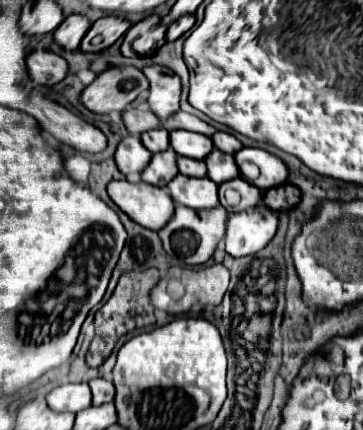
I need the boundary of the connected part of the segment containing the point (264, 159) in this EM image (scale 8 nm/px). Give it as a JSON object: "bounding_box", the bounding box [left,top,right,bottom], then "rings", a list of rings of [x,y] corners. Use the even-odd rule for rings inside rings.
{"bounding_box":[235,148,287,190],"rings":[[[241,148],[235,154],[235,160],[237,160],[237,164],[247,160],[247,162],[253,162],[259,166],[261,174],[259,174],[259,178],[253,180],[253,184],[261,190],[269,190],[287,180],[287,166],[277,156],[261,150],[261,148]]]}

